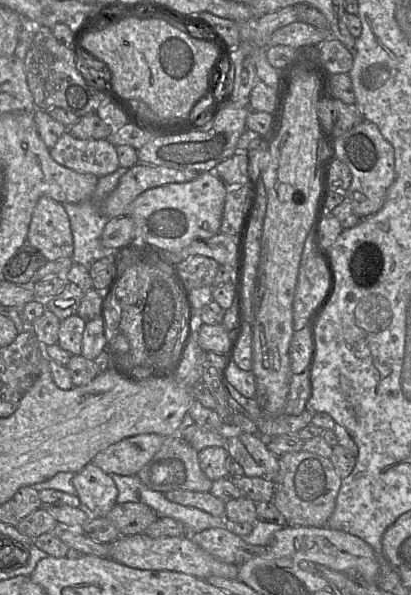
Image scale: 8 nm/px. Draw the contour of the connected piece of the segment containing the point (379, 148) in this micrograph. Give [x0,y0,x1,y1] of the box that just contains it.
[335,120,395,219]

